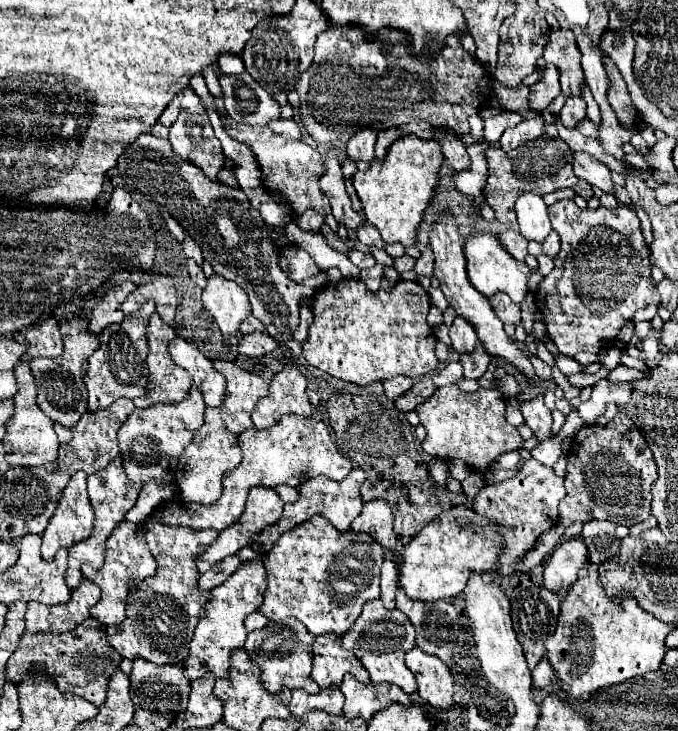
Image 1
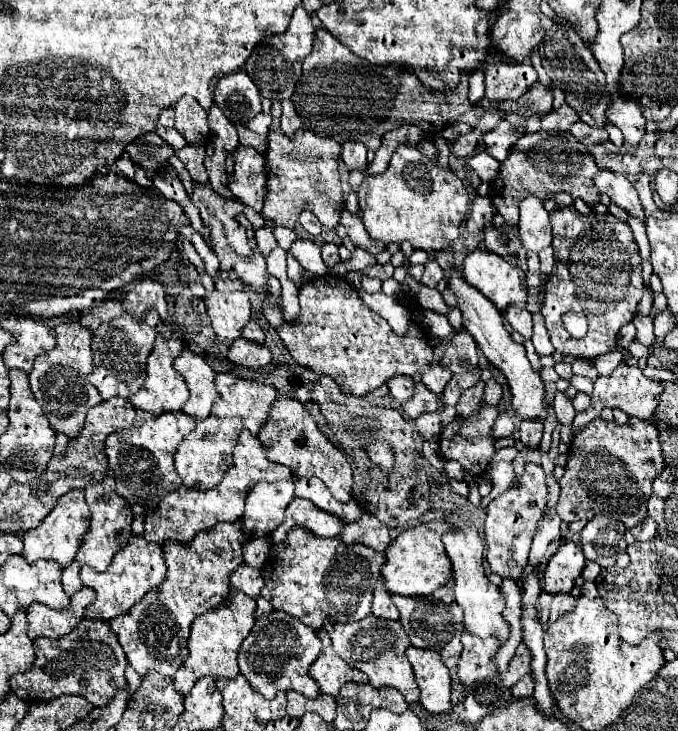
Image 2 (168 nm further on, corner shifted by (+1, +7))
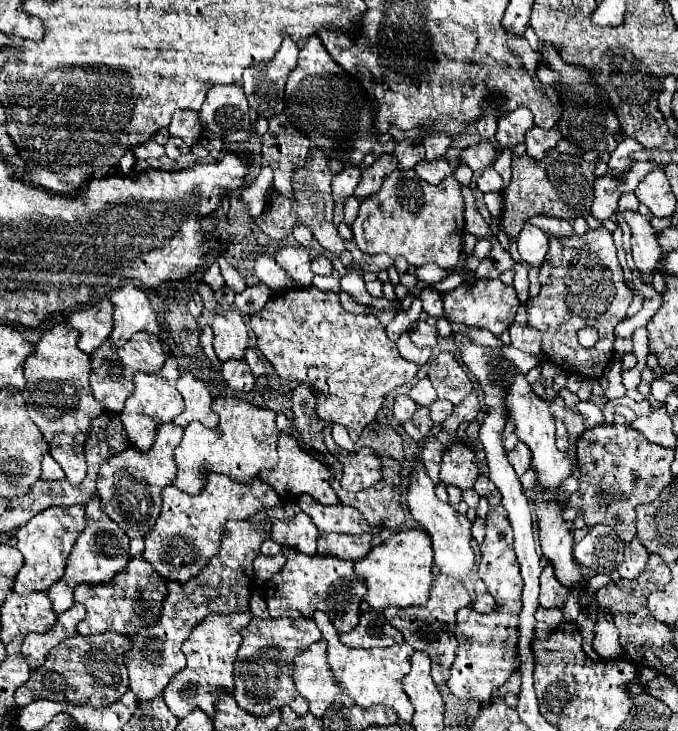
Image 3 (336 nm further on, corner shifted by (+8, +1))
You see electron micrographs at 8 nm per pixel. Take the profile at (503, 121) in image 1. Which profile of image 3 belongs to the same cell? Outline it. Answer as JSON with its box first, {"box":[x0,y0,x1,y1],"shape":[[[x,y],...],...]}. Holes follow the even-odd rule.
{"box":[415,159,451,183],"shape":[[[437,159],[437,161],[421,161],[415,165],[415,173],[425,179],[427,183],[439,183],[443,181],[447,175],[451,175],[451,167],[441,167],[439,163],[445,163],[443,159]]]}

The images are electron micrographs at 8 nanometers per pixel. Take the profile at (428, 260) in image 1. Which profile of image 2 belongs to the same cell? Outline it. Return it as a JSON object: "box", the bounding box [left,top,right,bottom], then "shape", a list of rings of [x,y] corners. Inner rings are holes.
{"box":[422,259,444,287],"shape":[[[430,259],[426,265],[424,265],[424,275],[422,275],[422,283],[428,285],[428,287],[436,287],[436,283],[444,277],[444,271],[440,269],[440,265]]]}

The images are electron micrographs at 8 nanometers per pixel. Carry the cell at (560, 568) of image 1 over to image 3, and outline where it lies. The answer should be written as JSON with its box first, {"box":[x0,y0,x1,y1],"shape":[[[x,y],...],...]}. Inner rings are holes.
{"box":[539,565,567,609],"shape":[[[547,565],[541,573],[541,595],[539,595],[539,605],[543,609],[563,609],[563,605],[567,603],[567,587],[563,587],[553,573],[553,567]]]}

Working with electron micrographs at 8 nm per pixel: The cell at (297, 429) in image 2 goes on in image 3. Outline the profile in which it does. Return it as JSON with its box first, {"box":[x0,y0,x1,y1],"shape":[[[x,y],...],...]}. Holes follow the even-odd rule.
{"box":[261,433,339,505],"shape":[[[281,433],[279,441],[277,441],[277,451],[279,451],[277,469],[273,469],[271,473],[263,473],[261,479],[275,489],[275,493],[279,495],[281,501],[295,501],[299,495],[311,495],[315,501],[319,501],[323,505],[335,505],[335,503],[339,503],[335,491],[329,485],[329,477],[331,477],[329,469],[321,461],[317,461],[311,453],[303,451],[297,445],[295,437],[287,435],[287,433]]]}

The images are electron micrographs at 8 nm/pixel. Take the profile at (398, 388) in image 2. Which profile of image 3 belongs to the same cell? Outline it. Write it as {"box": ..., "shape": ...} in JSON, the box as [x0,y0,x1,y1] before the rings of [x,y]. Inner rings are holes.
{"box":[393,395,417,425],"shape":[[[397,395],[397,397],[395,397],[393,415],[395,415],[395,419],[397,419],[401,425],[413,417],[415,409],[417,409],[417,403],[413,403],[411,397],[407,397],[407,395]]]}

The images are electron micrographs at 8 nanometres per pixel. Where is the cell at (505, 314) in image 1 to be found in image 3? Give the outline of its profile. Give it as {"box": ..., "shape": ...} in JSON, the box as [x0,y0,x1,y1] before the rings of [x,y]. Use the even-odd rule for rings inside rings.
{"box":[509,325,541,355],"shape":[[[511,325],[509,335],[511,335],[511,345],[513,347],[517,347],[521,351],[527,351],[527,353],[533,353],[533,355],[541,355],[541,335],[533,327]]]}

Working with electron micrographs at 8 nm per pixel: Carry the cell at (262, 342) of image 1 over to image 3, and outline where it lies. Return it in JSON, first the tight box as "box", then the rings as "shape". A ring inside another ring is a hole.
{"box":[221,361,255,391],"shape":[[[227,361],[223,363],[221,375],[225,383],[235,391],[251,391],[255,385],[255,377],[251,375],[251,369],[245,361]]]}

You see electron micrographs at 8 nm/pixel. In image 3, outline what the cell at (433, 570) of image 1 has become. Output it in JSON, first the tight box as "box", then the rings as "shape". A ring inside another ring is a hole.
{"box":[355,529,433,611],"shape":[[[409,529],[393,533],[385,543],[373,547],[363,559],[359,559],[355,563],[355,577],[365,581],[365,603],[373,611],[383,611],[387,607],[423,605],[429,599],[429,587],[433,581],[431,563],[433,549],[429,535],[421,529]]]}

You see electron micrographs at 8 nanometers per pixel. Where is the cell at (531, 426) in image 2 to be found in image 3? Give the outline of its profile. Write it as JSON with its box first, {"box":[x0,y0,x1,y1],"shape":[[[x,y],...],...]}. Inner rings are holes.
{"box":[509,441,531,477],"shape":[[[519,441],[519,443],[515,445],[515,449],[509,451],[509,463],[513,465],[513,469],[515,469],[515,473],[517,473],[519,477],[529,469],[529,465],[531,465],[531,451],[527,449],[525,443]]]}

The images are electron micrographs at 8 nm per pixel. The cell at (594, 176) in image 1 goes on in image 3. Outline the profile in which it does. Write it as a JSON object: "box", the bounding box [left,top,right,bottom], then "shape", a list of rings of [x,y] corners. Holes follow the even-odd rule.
{"box":[621,211,661,287],"shape":[[[627,211],[621,215],[627,219],[631,227],[631,253],[639,277],[645,285],[651,287],[653,273],[659,269],[659,259],[661,259],[661,247],[657,243],[655,231],[641,213]]]}

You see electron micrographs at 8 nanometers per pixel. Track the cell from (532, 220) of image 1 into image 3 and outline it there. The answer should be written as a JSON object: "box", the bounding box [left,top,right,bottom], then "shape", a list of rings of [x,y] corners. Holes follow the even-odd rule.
{"box":[517,225,549,267],"shape":[[[525,225],[517,239],[517,249],[521,255],[521,261],[533,267],[539,267],[545,259],[545,253],[549,249],[549,237],[533,225]]]}

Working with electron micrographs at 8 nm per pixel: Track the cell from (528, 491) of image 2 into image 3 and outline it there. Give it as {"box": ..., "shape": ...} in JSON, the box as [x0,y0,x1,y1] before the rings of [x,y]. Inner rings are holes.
{"box":[447,505,523,699],"shape":[[[497,505],[487,513],[487,535],[481,543],[481,563],[479,577],[489,587],[489,593],[497,601],[497,609],[490,614],[477,613],[471,606],[461,608],[457,615],[455,635],[459,639],[457,657],[451,667],[451,677],[447,687],[459,699],[489,699],[495,687],[501,687],[511,673],[519,669],[519,607],[521,607],[521,591],[523,579],[519,575],[519,563],[515,559],[515,551],[511,547],[511,525],[507,519],[507,511]]]}

